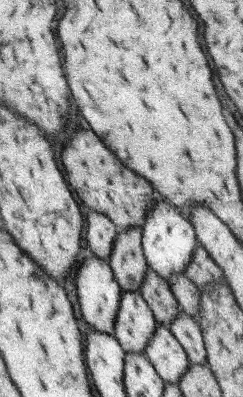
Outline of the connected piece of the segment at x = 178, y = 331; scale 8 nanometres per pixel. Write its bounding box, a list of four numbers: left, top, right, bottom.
[169,309,207,363]

